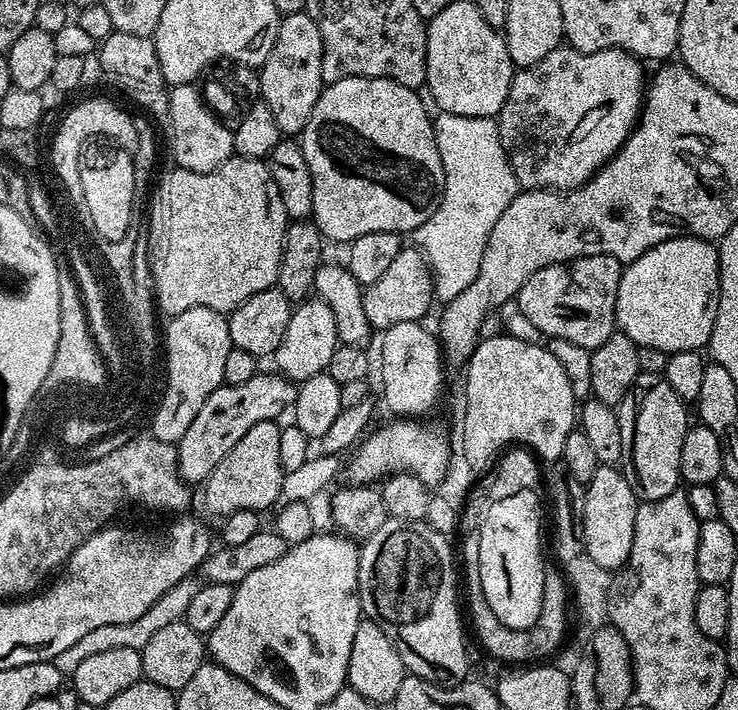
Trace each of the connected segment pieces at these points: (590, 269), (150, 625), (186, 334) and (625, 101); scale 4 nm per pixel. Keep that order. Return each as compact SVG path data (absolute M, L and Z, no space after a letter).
M594 254L570 260L570 330L548 330L548 338L566 338L583 348L596 349L617 331L616 299L622 265L613 256Z
M196 578L178 582L170 590L166 590L166 594L162 594L162 598L158 598L158 602L154 602L144 614L134 618L132 622L97 626L94 630L90 630L90 634L82 634L82 638L78 638L78 642L74 642L74 646L62 650L62 654L56 656L54 663L58 671L60 671L61 677L71 677L72 672L78 668L79 663L85 658L90 658L93 654L102 654L106 650L144 648L146 642L150 642L150 638L154 638L154 634L158 634L158 630L162 630L162 626L170 626L174 622L183 620L194 594L198 594L201 586L201 581Z
M191 308L182 314L171 317L167 321L168 329L163 330L162 336L169 342L169 351L172 360L171 391L168 392L164 408L160 411L156 421L156 438L166 444L179 445L182 434L190 430L190 422L198 418L198 410L214 394L214 390L224 384L224 371L226 370L226 354L232 347L230 330L228 329L228 316L222 312L215 312L209 308Z
M567 46L554 49L542 62L521 68L510 82L509 94L498 123L500 141L522 192L571 192L592 179L628 140L640 119L646 95L645 65L631 52L611 48L601 52L579 52Z

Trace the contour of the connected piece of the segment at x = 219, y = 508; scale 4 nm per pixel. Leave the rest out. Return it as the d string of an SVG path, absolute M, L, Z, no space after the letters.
M275 423L259 424L251 428L241 440L218 462L203 485L204 504L217 518L234 514L238 510L263 513L272 503L280 500L280 487L284 481L284 467L278 458L280 428Z

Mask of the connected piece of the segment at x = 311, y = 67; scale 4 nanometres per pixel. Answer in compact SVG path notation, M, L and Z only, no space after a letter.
M305 11L283 16L275 44L258 74L260 75L261 99L276 119L305 120L310 116L324 87L321 70L322 38L314 20Z

